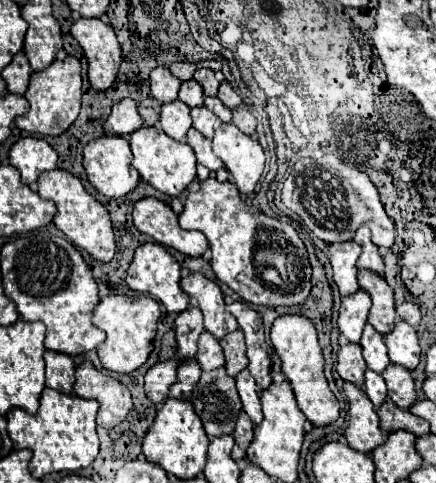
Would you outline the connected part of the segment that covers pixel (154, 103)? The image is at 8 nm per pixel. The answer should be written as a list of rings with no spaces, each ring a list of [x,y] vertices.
[[[146,98],[144,102],[138,104],[140,108],[140,116],[144,118],[144,122],[148,126],[156,126],[158,118],[160,118],[160,102],[156,98]]]

